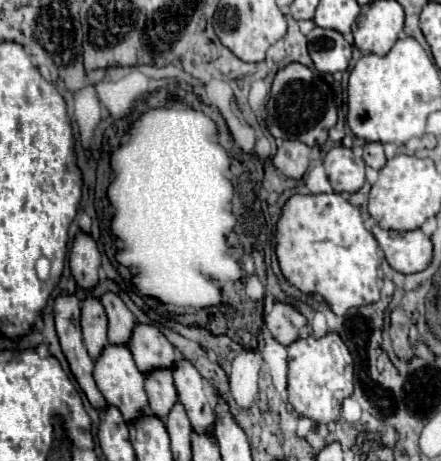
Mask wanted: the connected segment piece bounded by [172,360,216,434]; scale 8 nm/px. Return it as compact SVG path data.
M180 360L174 366L172 374L178 398L192 422L192 428L196 430L196 434L212 434L216 416L206 394L204 378L188 360Z

